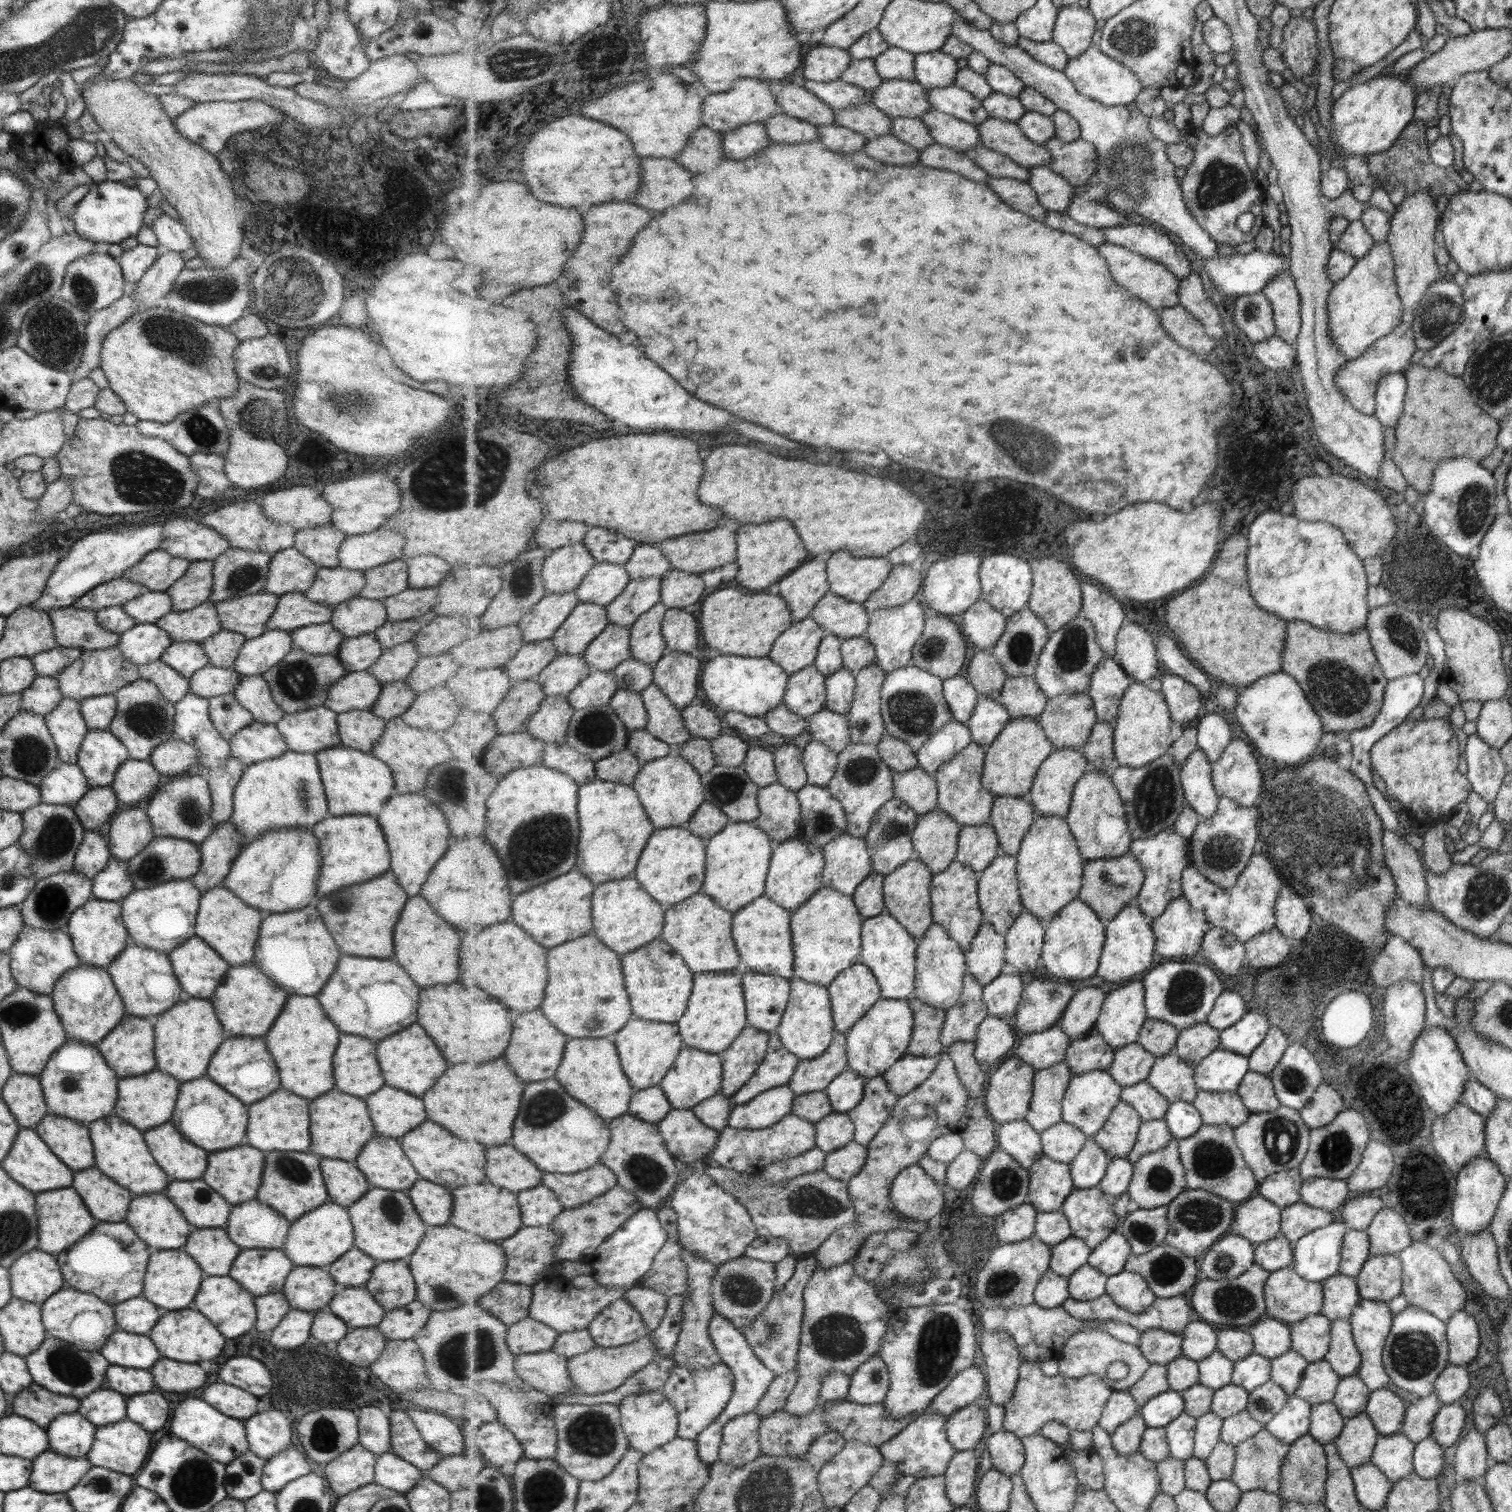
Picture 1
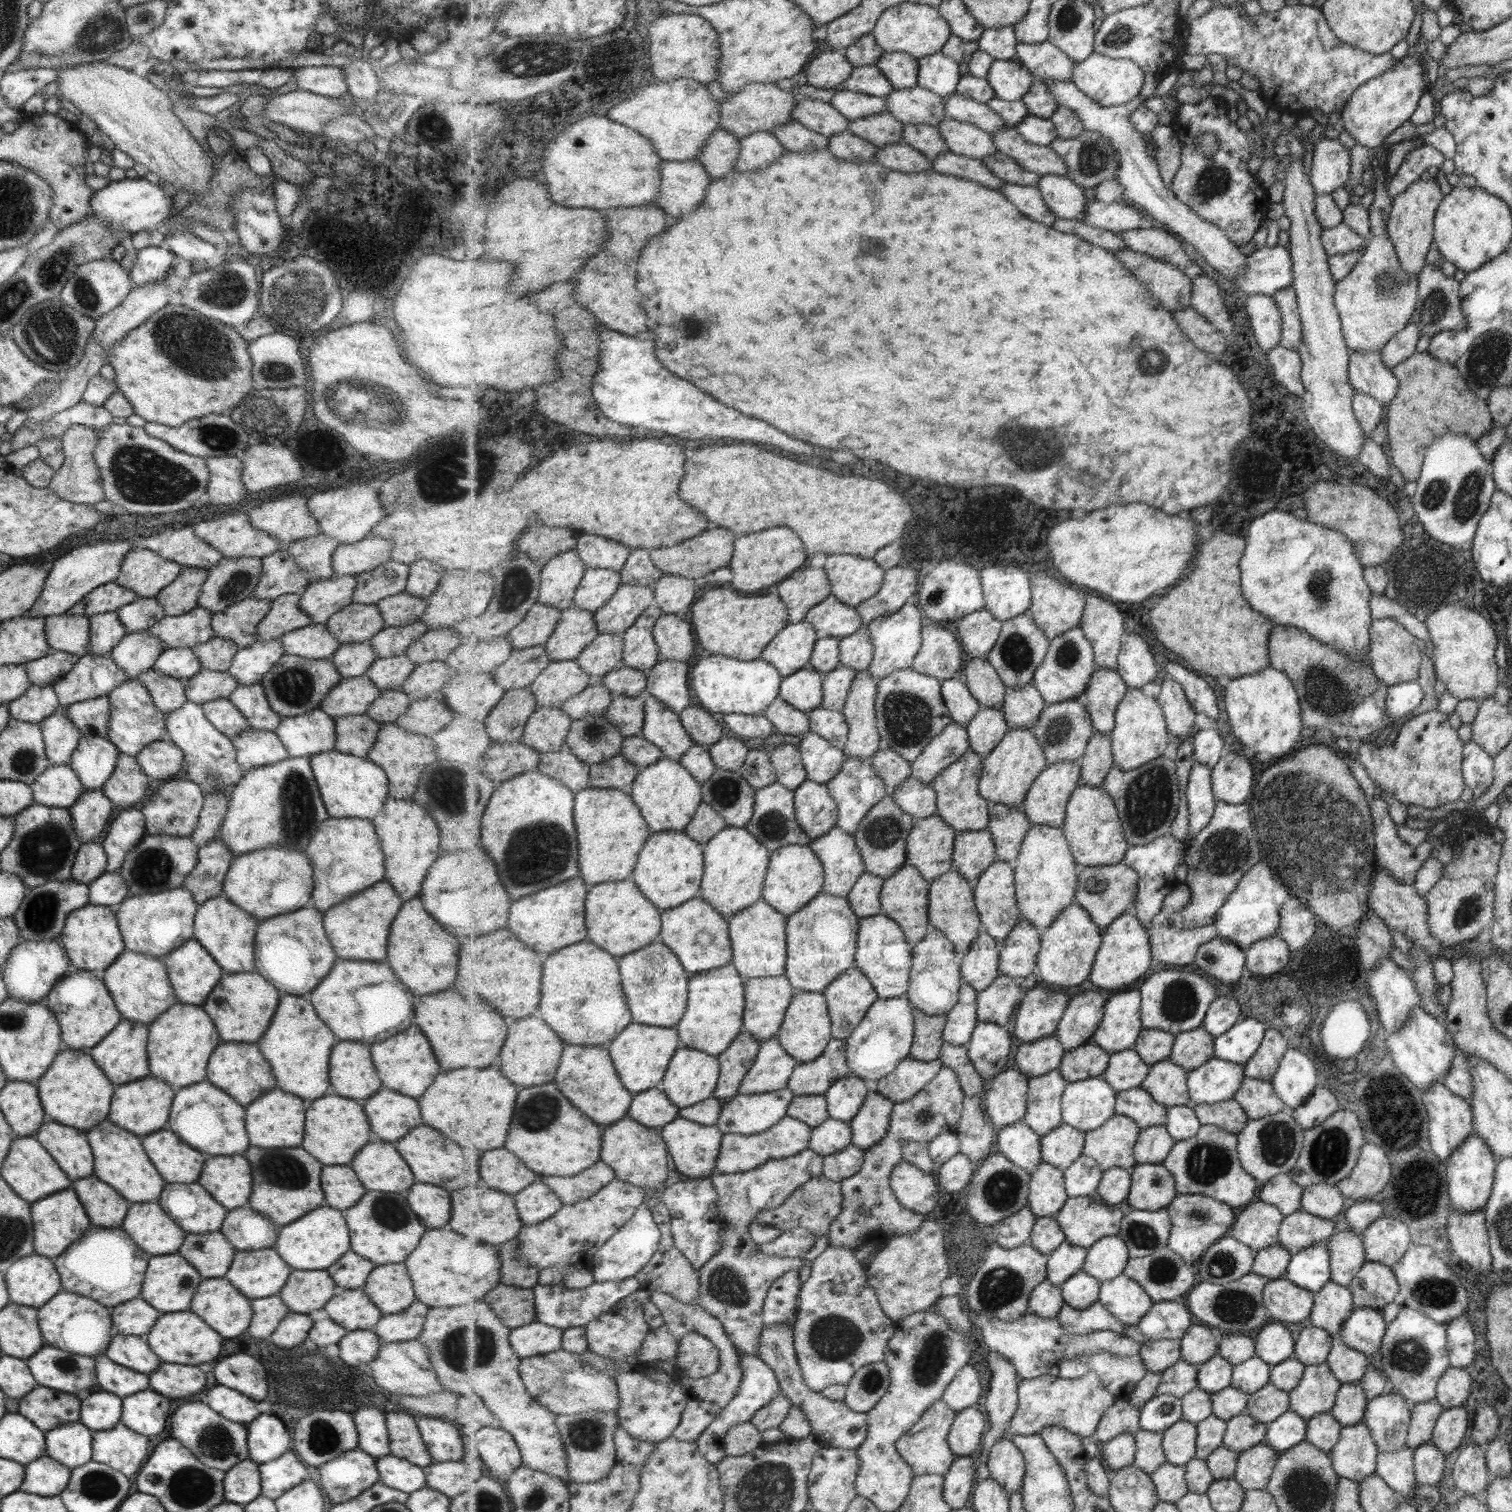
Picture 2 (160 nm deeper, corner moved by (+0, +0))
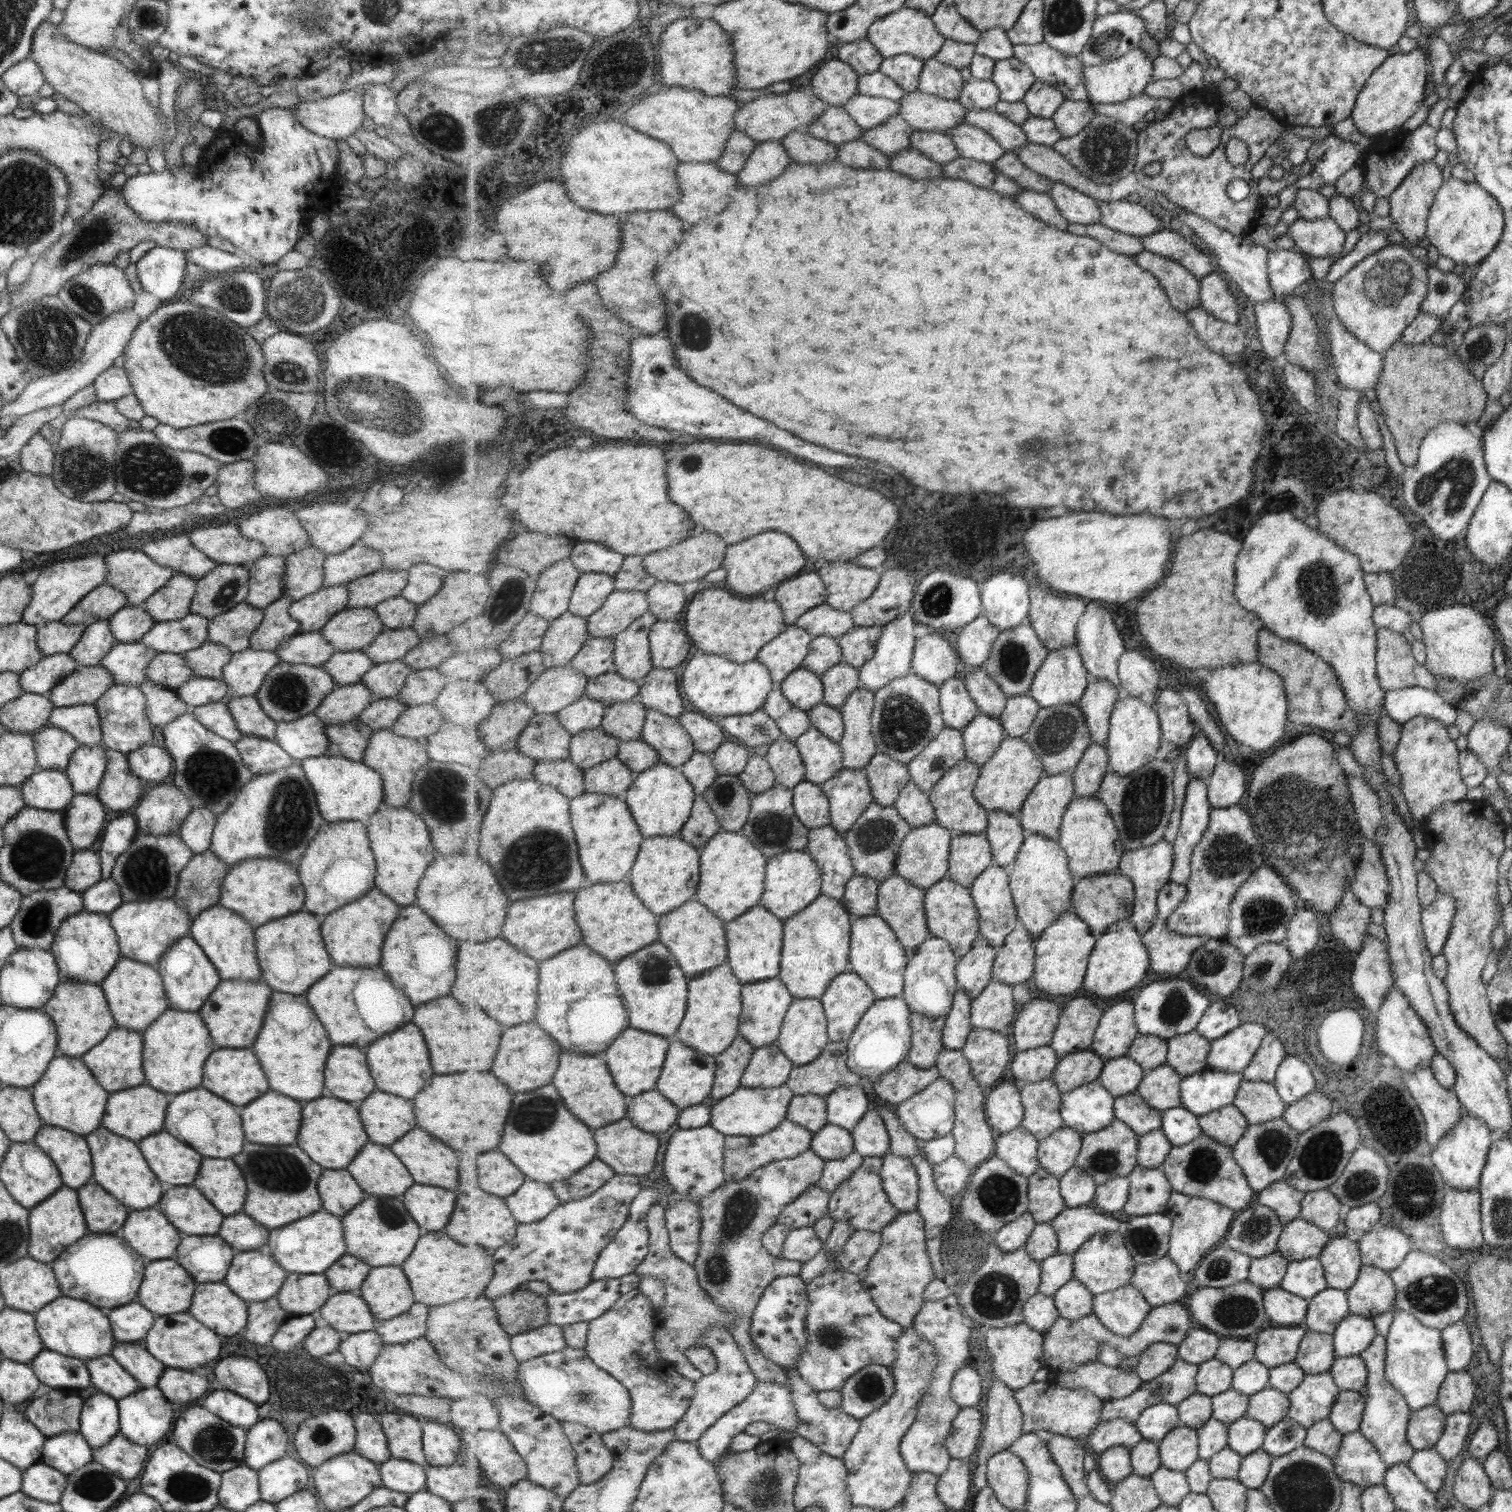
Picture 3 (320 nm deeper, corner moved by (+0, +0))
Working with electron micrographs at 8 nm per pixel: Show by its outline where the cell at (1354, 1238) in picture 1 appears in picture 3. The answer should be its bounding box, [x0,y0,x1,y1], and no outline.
[1317,1236,1362,1291]

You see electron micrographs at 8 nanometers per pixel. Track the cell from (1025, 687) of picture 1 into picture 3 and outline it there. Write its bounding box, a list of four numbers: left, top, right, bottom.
[999,694,1041,738]

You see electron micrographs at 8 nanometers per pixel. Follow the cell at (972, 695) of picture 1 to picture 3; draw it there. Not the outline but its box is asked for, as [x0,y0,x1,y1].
[940,678,981,731]

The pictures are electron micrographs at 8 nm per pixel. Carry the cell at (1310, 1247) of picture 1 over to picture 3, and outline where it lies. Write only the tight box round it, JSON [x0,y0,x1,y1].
[1278,1256,1326,1300]

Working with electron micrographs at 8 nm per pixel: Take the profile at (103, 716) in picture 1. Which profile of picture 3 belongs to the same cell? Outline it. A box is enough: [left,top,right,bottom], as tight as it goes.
[48,705,102,747]

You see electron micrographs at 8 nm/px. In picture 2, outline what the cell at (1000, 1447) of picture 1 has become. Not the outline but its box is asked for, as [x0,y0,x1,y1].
[988,1436,1026,1494]

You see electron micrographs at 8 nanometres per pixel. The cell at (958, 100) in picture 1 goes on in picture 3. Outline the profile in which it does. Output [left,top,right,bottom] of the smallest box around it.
[966,108,1028,153]

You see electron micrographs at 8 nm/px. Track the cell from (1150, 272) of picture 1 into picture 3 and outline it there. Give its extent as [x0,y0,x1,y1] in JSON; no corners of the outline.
[1134,250,1201,313]

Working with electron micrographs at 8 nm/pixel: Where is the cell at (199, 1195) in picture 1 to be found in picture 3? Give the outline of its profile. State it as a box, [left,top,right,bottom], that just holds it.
[157,1186,224,1236]

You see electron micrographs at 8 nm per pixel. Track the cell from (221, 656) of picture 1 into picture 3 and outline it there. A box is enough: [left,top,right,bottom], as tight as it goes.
[182,640,231,680]

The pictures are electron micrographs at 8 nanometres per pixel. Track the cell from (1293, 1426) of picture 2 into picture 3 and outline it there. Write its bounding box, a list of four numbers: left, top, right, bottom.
[1261,1416,1307,1457]

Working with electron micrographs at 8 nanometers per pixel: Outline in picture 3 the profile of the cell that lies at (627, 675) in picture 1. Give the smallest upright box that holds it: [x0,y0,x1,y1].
[585,672,640,705]

